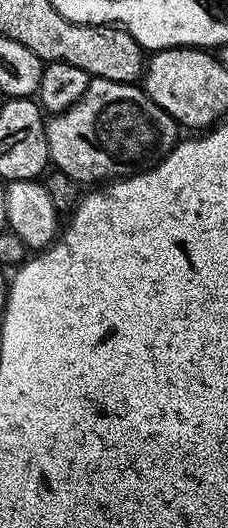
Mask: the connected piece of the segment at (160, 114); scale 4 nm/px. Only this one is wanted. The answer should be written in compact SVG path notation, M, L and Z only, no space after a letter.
M94 78L91 79L88 90L84 90L84 94L71 108L53 113L47 119L46 137L51 165L57 171L78 180L80 185L90 186L107 178L134 176L137 172L155 168L178 143L180 125L164 110L160 110L160 106L156 106L156 102L152 102L152 98L148 98L137 83L121 84Z

